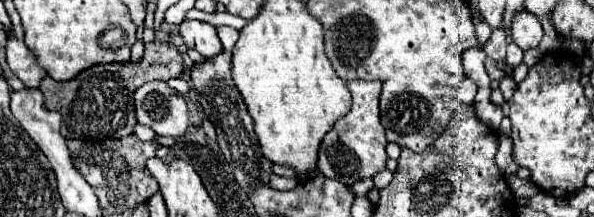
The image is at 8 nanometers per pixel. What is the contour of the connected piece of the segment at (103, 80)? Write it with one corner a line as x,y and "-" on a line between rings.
151,42
145,44
145,54
137,64
133,62
99,64
89,70
83,70
77,78
69,82
55,82
53,78
45,76
39,88
43,88
45,106
49,110
59,110
61,114
61,136
93,142
133,134
133,128
137,124
133,92
145,82
177,78
181,72
183,72
181,54
173,46

